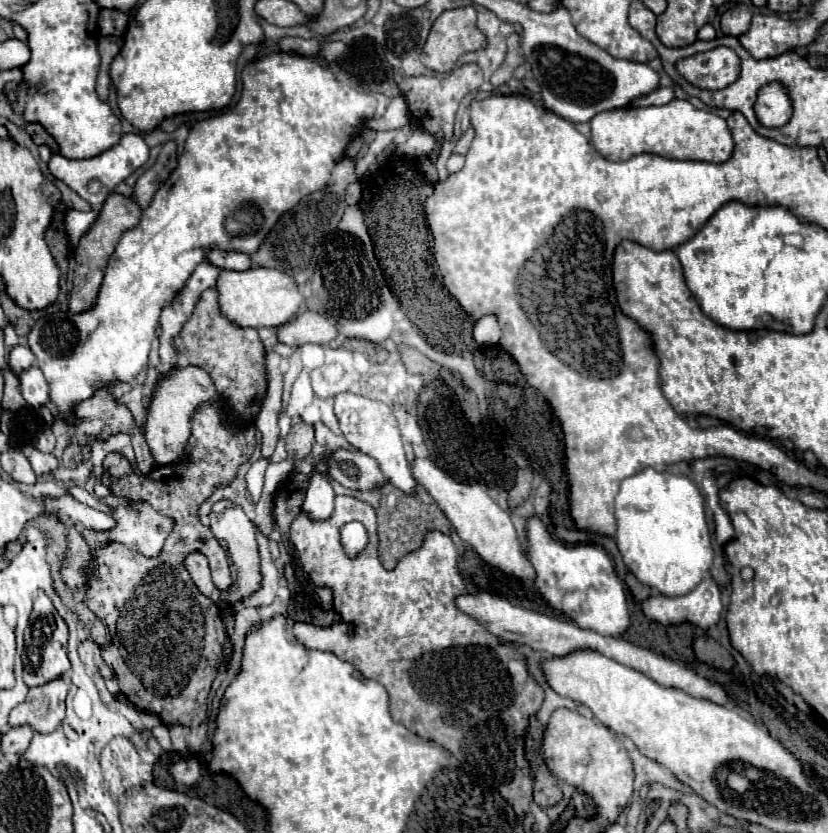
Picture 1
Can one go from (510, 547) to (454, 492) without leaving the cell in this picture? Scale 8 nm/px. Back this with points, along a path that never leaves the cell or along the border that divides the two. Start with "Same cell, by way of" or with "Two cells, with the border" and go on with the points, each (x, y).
Same cell, by way of (480, 524)

